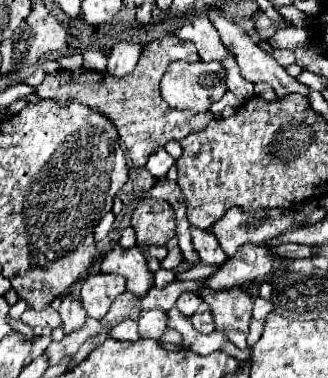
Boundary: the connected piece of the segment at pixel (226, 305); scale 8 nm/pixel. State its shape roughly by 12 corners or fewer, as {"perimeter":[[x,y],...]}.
{"perimeter":[[241,287],[199,295],[219,331],[249,333],[253,301]]}

